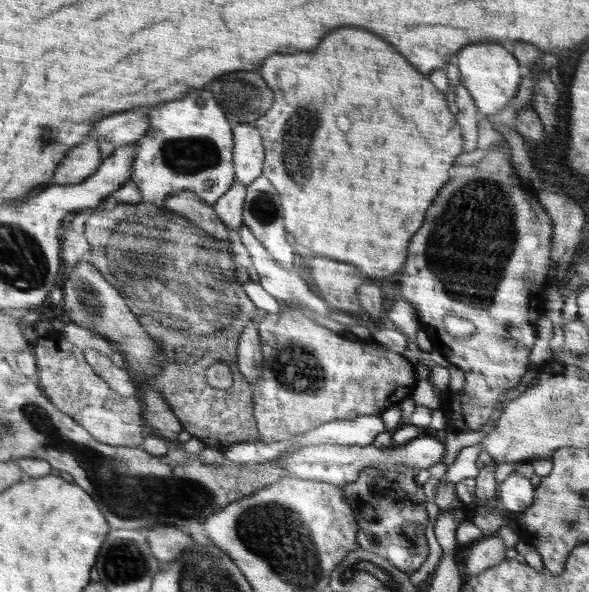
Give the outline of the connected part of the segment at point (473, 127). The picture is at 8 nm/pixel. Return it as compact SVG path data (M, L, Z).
M461 82L456 88L456 105L458 113L455 115L458 125L462 128L463 133L463 151L473 151L477 147L478 124L481 118L480 111L476 107L466 86Z

